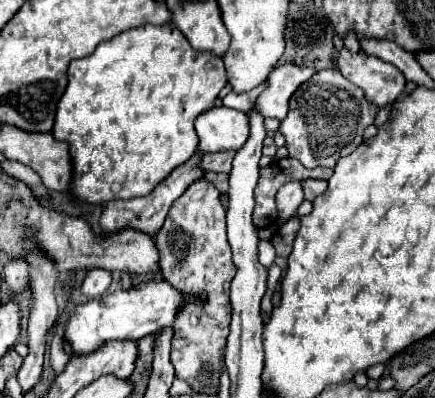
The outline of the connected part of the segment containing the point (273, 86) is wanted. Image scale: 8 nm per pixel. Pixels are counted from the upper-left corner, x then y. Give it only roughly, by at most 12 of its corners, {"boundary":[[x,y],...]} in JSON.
{"boundary":[[277,66],[255,110],[283,120],[289,98],[313,76],[313,68]]}

